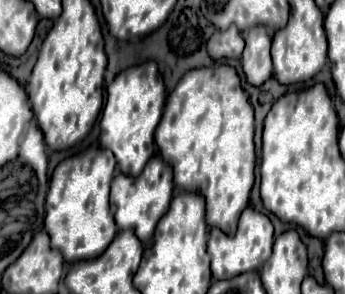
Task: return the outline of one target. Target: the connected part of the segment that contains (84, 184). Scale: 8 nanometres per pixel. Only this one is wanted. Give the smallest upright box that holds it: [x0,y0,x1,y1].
[44,147,118,263]

